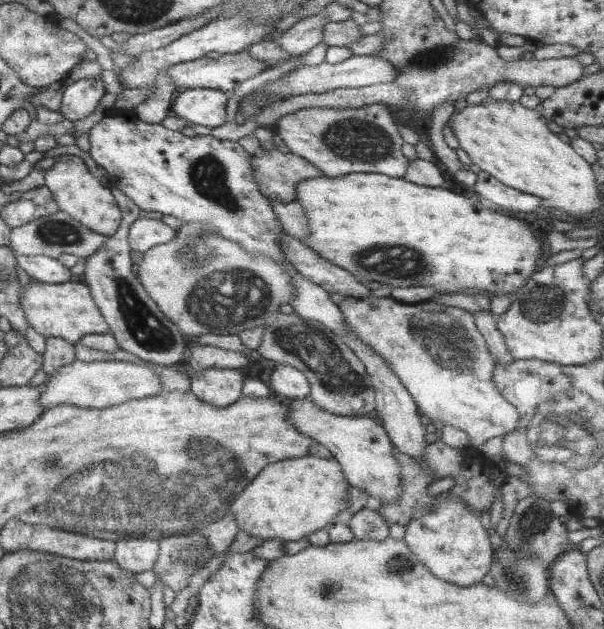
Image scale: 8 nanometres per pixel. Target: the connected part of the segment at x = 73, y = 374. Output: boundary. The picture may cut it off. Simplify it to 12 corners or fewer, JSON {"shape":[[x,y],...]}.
{"shape":[[123,360],[60,367],[43,408],[105,409],[165,390],[153,368]]}

